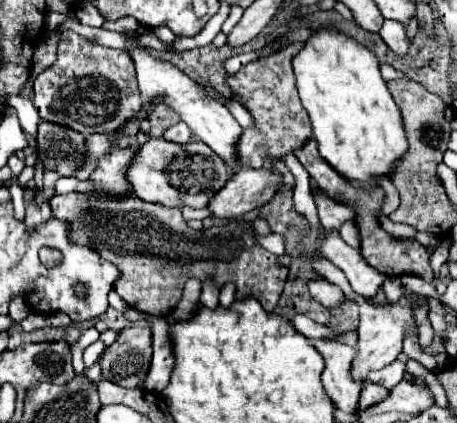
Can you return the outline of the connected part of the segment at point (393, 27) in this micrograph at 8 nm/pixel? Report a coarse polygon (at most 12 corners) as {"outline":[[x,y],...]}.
{"outline":[[385,20],[379,30],[385,44],[405,56],[409,42],[395,20]]}

